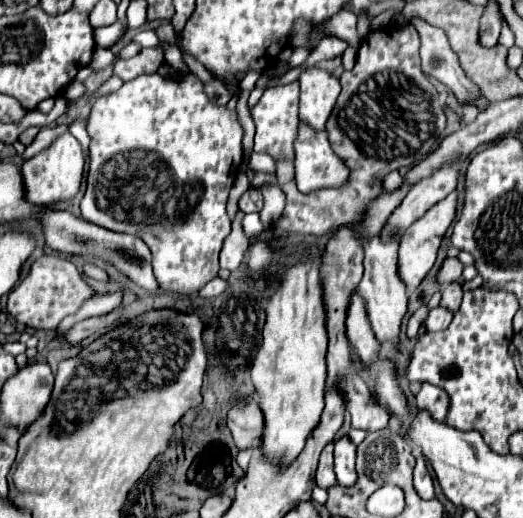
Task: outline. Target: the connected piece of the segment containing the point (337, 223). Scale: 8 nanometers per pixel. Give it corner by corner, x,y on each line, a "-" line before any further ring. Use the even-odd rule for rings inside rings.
413,24
401,26
385,26
383,30
375,30
367,34
361,40
361,46
357,50
357,60
353,70
343,72
341,78
341,94
331,110
331,116
327,118
325,132
329,138
329,144
333,152
345,162
349,168
349,178
341,188
329,188
329,190
315,190
309,194
303,194
297,190
295,182
279,184
275,174
267,172
255,172
251,186
263,188
263,186
279,186
285,192
285,208
279,216
279,220
273,226
273,240
285,240
291,234
335,234
341,228
355,230
363,222
363,216
369,208
369,204
383,192
383,176
387,176
393,170
399,170
403,166
413,166
417,160
423,160
427,154
431,154
437,148
437,140
443,136
445,130
445,110
439,104
439,94
435,86
427,80
427,76
421,70
419,64
419,34

